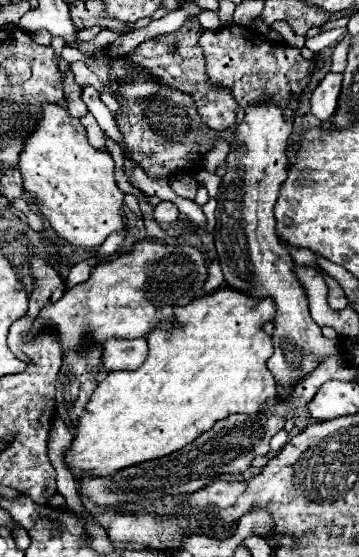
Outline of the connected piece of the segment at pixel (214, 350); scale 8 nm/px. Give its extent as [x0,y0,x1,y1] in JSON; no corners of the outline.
[64,286,276,480]

